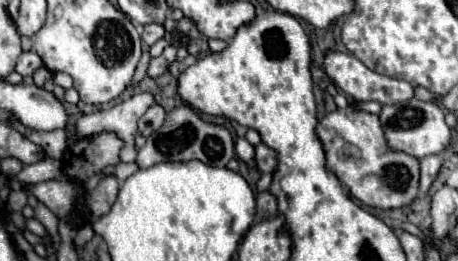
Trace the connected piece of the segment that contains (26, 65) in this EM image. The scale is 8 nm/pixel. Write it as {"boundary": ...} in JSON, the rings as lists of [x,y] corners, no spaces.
{"boundary":[[[22,52],[20,56],[18,56],[18,62],[16,62],[16,72],[18,74],[22,74],[22,76],[32,76],[32,72],[36,70],[36,68],[40,68],[42,66],[42,60],[40,60],[40,56],[36,54],[36,52]]]}

